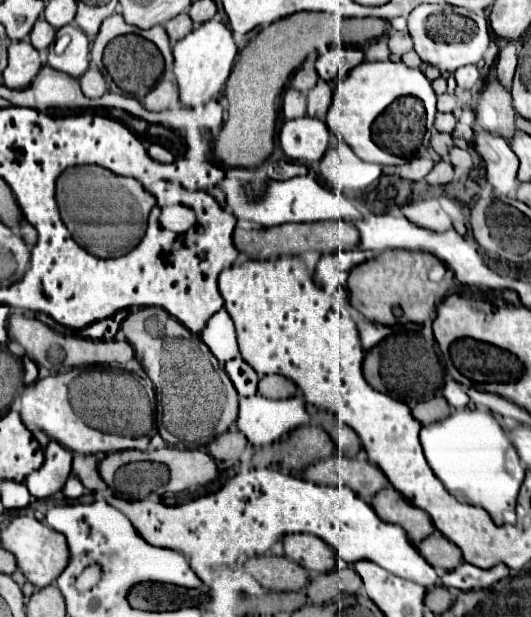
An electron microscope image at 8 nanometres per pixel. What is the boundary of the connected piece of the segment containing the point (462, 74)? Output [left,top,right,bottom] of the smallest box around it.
[455,66,479,90]

